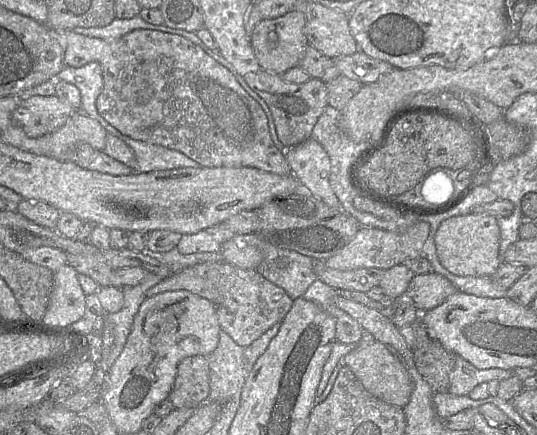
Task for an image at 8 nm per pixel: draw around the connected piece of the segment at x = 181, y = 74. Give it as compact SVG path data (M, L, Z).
M136 29L119 39L103 40L85 36L72 30L55 31L57 39L64 49L64 63L71 67L81 67L90 62L98 62L103 72L103 90L98 96L96 105L98 111L106 120L132 139L162 145L184 153L203 167L254 167L278 175L292 175L291 168L286 159L286 150L279 149L274 143L267 116L260 104L248 94L240 85L235 76L223 65L208 55L201 47L189 39L166 32L149 29Z

